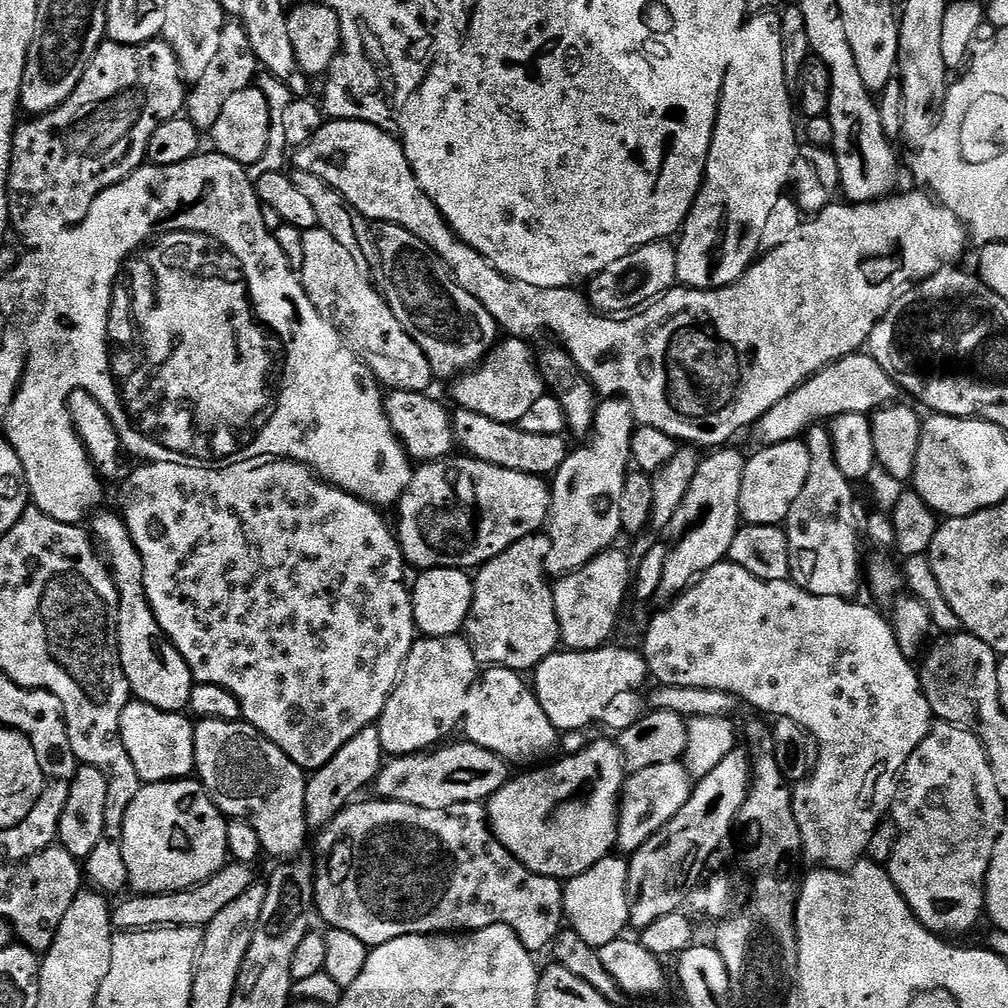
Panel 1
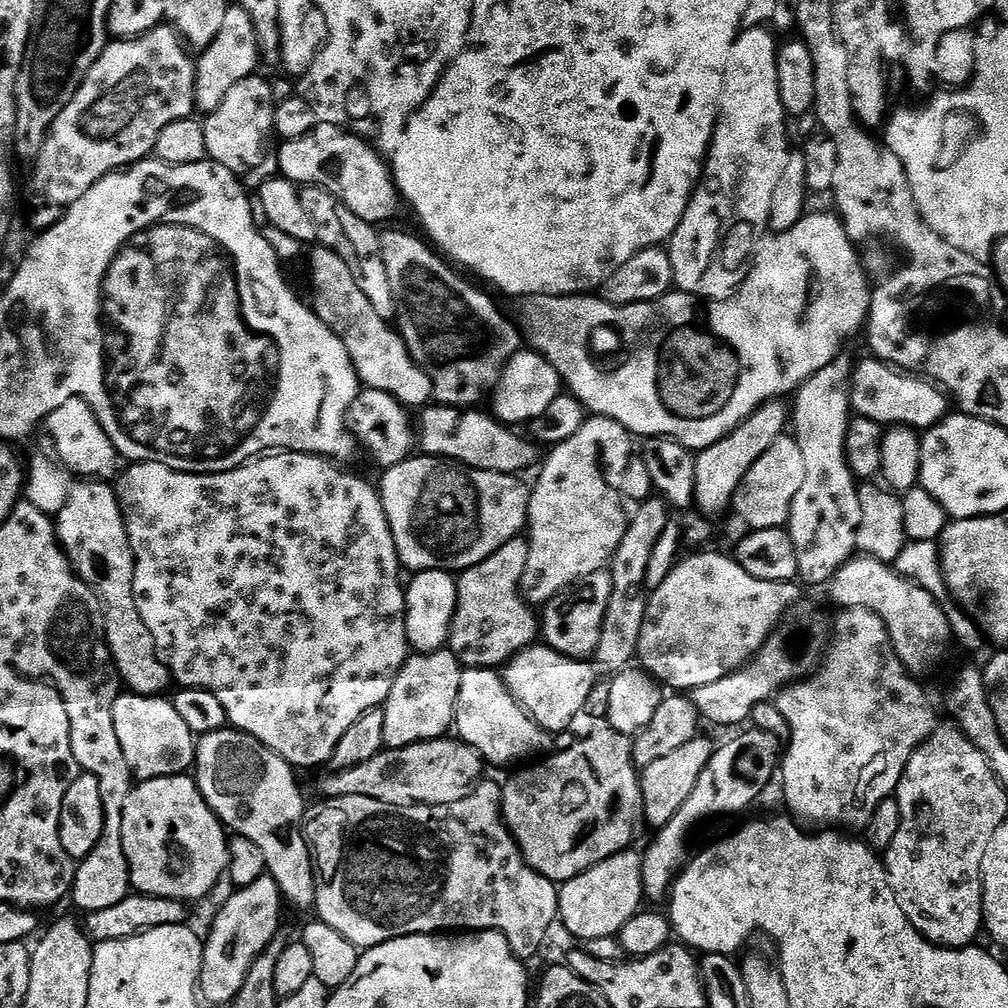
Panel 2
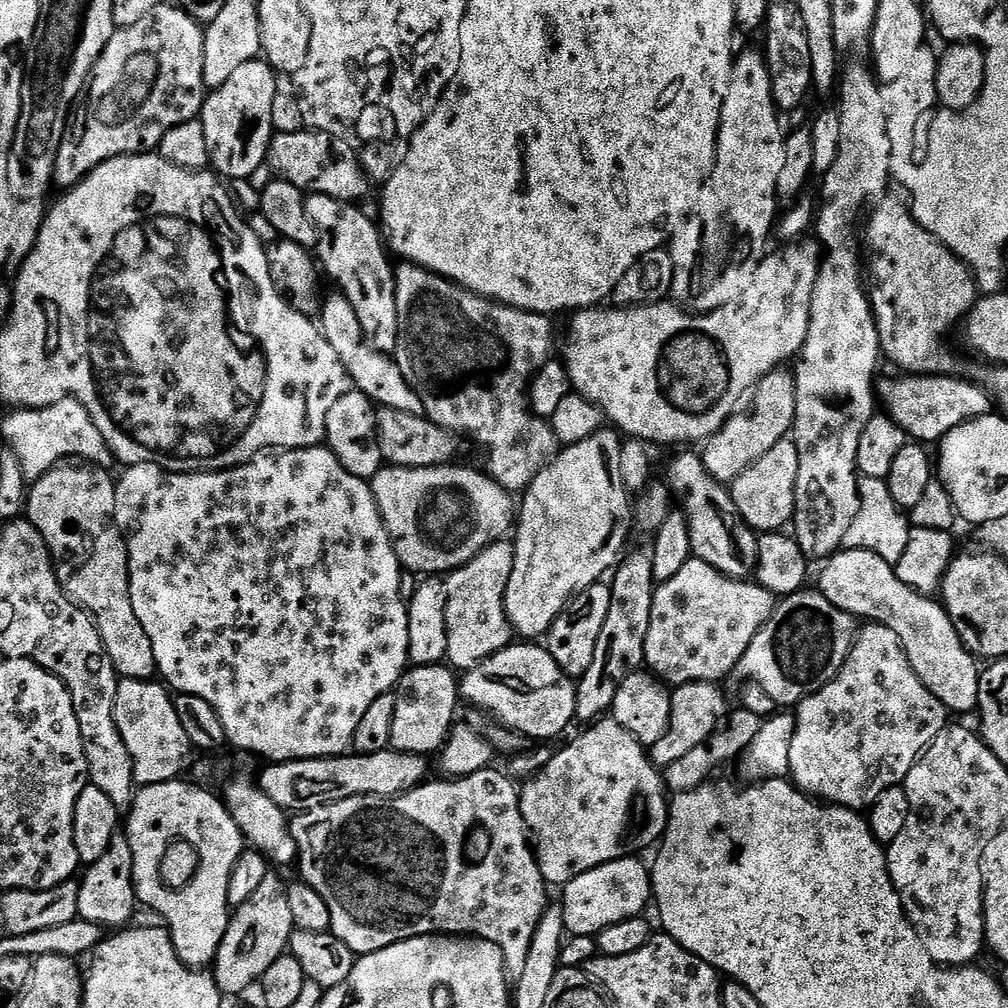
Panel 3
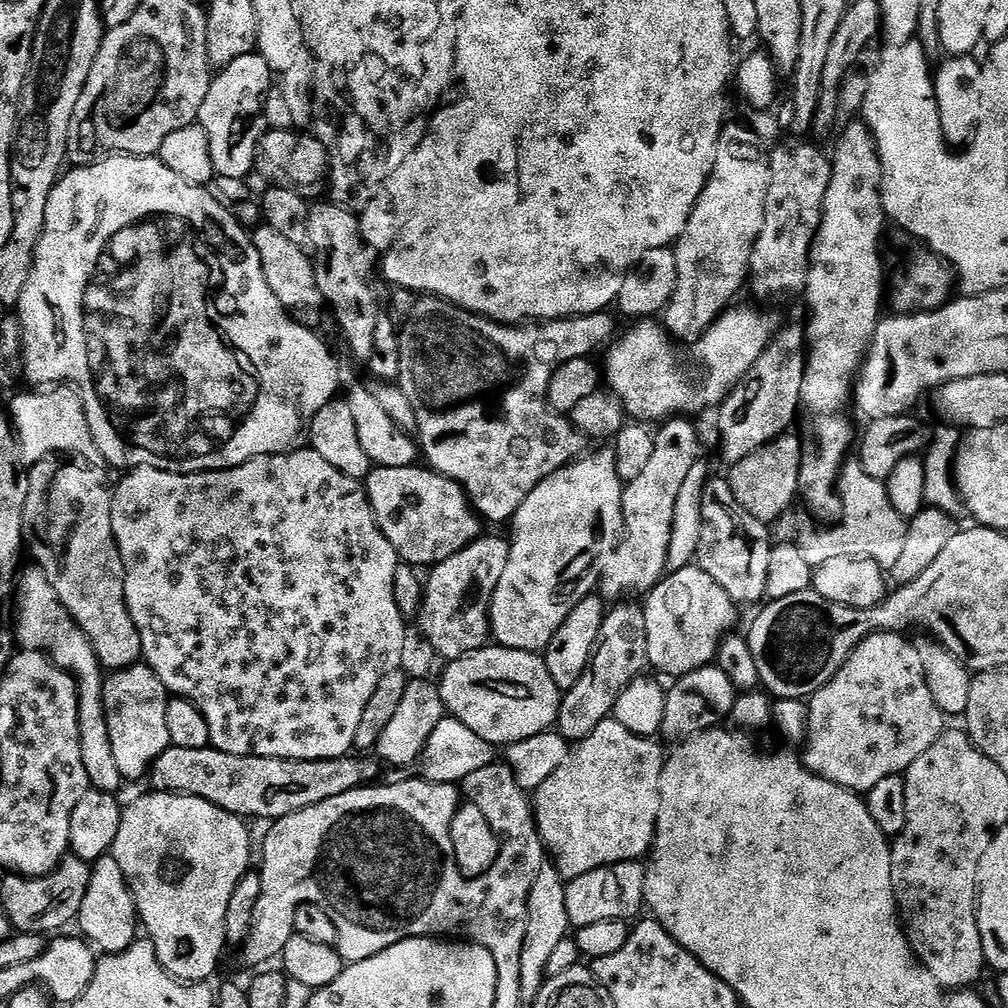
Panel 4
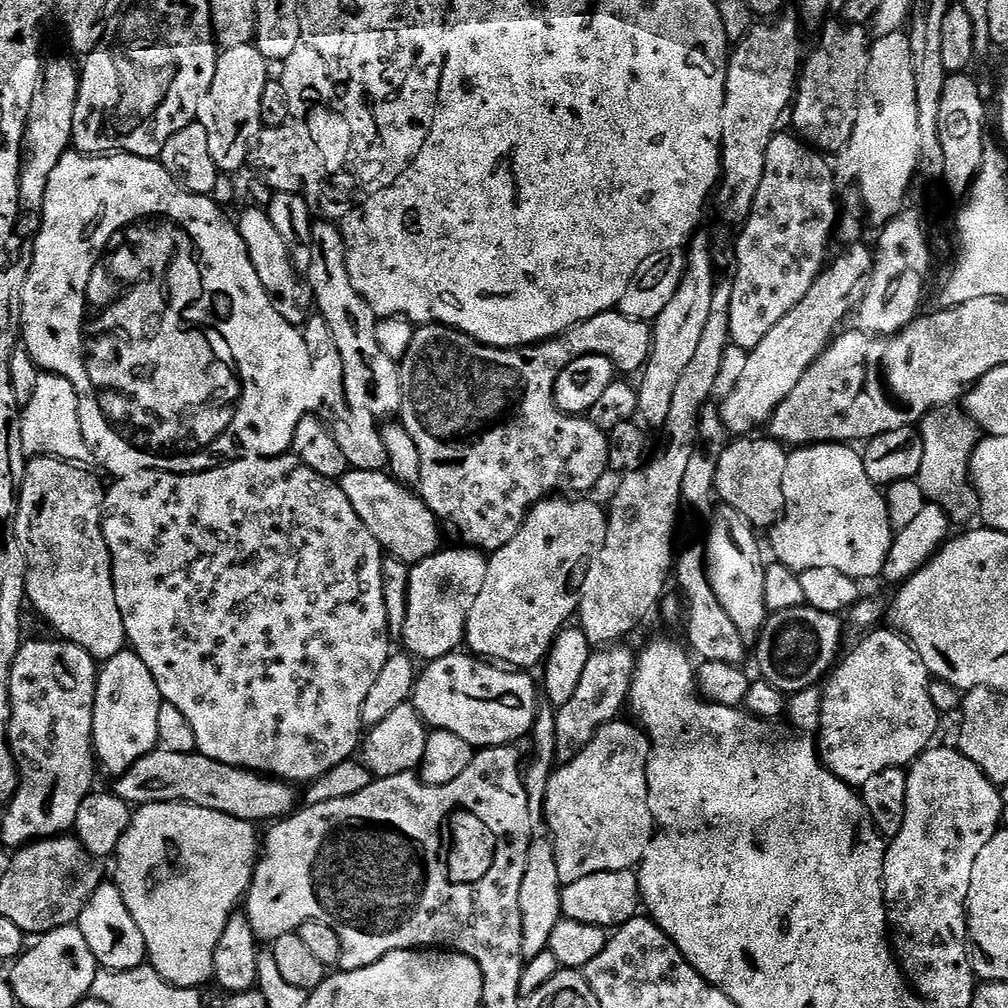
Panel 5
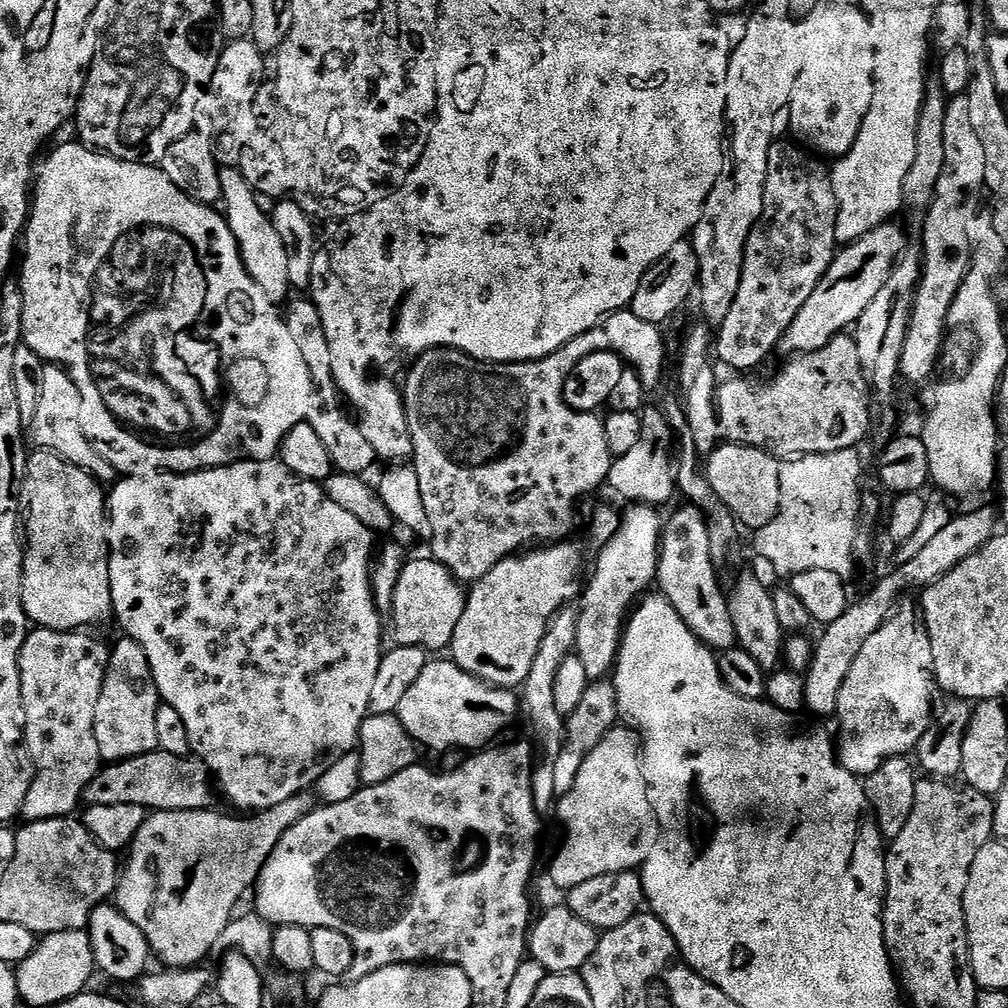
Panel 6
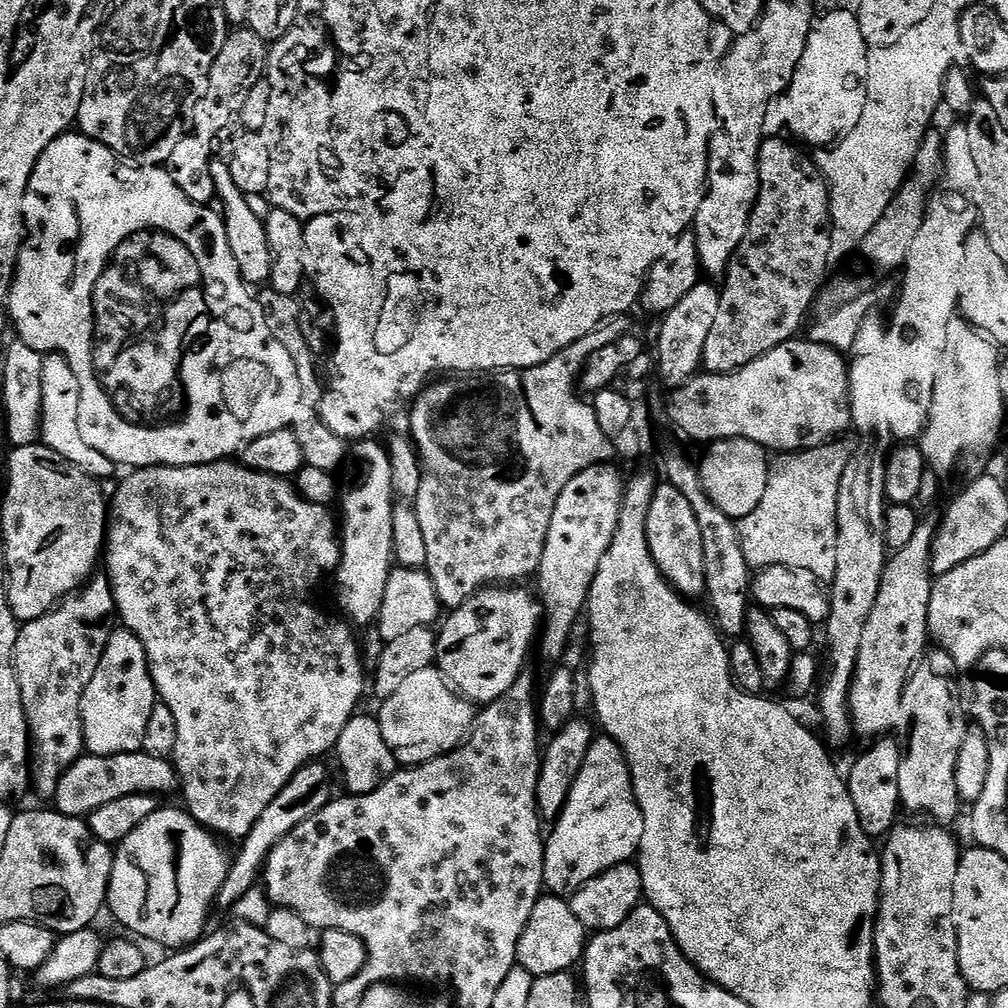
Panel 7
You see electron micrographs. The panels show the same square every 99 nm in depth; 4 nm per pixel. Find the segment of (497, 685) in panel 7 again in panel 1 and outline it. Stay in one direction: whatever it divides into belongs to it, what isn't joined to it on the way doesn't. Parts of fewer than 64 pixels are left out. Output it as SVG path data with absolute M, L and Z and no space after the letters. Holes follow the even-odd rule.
M623 398L601 399L596 406L596 423L594 425L594 431L591 433L590 439L587 442L584 442L589 442L589 444L584 444L581 448L573 447L568 453L566 462L562 462L560 469L551 477L550 491L552 493L552 507L548 513L548 525L546 532L552 541L552 548L548 552L548 563L546 567L553 577L559 578L567 576L570 572L577 572L577 570L579 570L582 566L586 566L586 562L593 560L599 552L607 552L609 548L613 547L613 545L617 543L616 539L618 539L619 536L622 536L622 486L624 485L624 479L629 474L630 461L634 456L634 433L637 427L636 415L632 413L632 407L628 404L627 400Z

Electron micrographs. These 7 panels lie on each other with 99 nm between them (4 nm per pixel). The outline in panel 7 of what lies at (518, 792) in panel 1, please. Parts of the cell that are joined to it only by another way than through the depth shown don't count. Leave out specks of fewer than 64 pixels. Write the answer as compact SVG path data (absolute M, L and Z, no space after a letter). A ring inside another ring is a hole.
M600 734L593 739L592 748L586 754L586 762L582 766L582 770L570 790L570 798L566 802L566 806L561 810L560 819L555 821L553 828L556 829L553 830L552 836L550 832L544 846L544 886L553 896L559 896L561 898L567 897L569 894L579 890L586 882L590 882L590 878L594 878L598 874L602 874L606 870L610 870L619 864L629 863L629 861L639 853L642 834L644 833L644 815L640 809L640 804L636 800L634 790L632 789L632 771L628 768L628 760L624 756L623 750L608 736Z

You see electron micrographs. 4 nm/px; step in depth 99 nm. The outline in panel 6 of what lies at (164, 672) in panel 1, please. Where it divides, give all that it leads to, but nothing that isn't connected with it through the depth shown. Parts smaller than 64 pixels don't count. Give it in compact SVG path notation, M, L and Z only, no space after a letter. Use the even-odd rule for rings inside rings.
M36 450L29 455L24 479L22 539L24 541L24 577L22 606L37 628L59 632L91 629L91 624L111 621L110 562L106 527L106 492L101 481L86 470L74 466L54 452Z

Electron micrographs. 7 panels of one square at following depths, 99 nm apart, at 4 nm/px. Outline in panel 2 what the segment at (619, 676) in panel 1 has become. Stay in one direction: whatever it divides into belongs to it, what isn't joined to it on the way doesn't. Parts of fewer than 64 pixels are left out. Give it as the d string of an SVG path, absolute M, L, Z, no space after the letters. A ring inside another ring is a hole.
M533 646L508 661L502 672L515 699L548 732L560 734L576 720L596 688L598 672L588 660L575 660L547 646Z

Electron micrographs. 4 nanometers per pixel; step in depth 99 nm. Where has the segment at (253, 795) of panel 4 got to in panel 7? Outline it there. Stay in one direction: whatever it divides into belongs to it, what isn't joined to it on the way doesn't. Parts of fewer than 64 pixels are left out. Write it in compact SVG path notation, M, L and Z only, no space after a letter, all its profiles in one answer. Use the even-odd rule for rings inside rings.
M143 750L113 756L86 754L67 769L60 779L54 797L54 808L63 816L86 818L94 810L98 810L98 806L106 806L106 802L115 802L117 798L126 798L130 794L160 798L163 797L163 792L172 792L175 788L177 791L176 769L165 757L152 756Z

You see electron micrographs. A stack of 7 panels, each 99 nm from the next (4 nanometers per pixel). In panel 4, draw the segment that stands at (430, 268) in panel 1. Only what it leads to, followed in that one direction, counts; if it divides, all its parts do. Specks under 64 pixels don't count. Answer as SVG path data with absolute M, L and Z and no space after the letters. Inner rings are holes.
M421 295L420 300L412 308L412 313L408 316L408 321L404 324L404 329L399 329L398 339L400 341L400 374L398 377L398 387L402 394L406 394L406 399L410 401L410 406L414 408L414 418L416 419L415 435L418 437L418 448L428 459L427 467L440 476L452 480L459 488L464 489L464 495L468 497L473 508L485 521L492 524L507 525L516 516L518 506L526 502L530 490L538 486L550 474L562 470L573 460L580 459L585 451L585 437L572 427L567 419L561 418L557 413L548 407L548 387L550 378L555 374L556 368L571 360L583 360L591 357L591 352L607 349L613 343L617 335L618 327L612 321L612 312L605 310L595 312L589 316L568 316L564 320L546 320L540 323L525 322L519 326L511 324L498 324L495 320L488 320L485 316L476 316L473 312L466 312L461 308L455 308L452 304L447 304L445 300L440 300L436 296Z

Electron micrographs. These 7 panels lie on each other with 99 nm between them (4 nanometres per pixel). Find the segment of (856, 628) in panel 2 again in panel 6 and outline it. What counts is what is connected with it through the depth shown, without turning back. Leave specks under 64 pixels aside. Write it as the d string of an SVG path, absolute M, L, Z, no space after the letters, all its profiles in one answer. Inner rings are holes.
M903 604L882 626L878 626L878 630L874 630L874 634L870 634L870 638L866 638L866 642L862 642L862 650L858 650L858 658L854 658L850 674L846 674L846 682L842 682L842 688L838 690L834 720L840 723L840 740L838 736L834 747L840 765L861 778L867 778L891 756L911 753L932 721L934 654L930 650L928 631L918 615L917 605Z

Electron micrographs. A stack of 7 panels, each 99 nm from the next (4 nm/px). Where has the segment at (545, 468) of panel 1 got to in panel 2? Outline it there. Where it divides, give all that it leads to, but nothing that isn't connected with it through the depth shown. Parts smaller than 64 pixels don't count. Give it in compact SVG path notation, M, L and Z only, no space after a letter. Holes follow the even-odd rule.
M428 406L418 416L418 448L423 455L451 460L474 470L515 476L541 463L542 452L527 435L519 436L515 427L500 423L484 410L465 410Z

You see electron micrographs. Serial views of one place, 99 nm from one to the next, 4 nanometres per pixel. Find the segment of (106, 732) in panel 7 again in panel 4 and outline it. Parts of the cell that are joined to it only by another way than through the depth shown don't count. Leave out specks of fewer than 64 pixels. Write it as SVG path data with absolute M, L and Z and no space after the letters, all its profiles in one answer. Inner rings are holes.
M137 662L113 671L104 681L104 713L110 732L110 747L125 781L140 780L152 771L152 763L172 747L166 727L166 706L170 693L147 663Z

